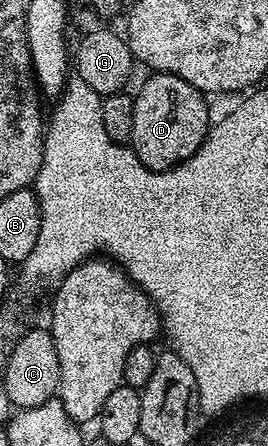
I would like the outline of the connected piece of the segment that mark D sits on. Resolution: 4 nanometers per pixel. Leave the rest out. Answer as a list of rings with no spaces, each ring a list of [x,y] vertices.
[[[152,72],[133,97],[132,151],[151,170],[168,170],[185,162],[204,142],[209,132],[209,99],[195,90],[186,80],[173,74]]]

